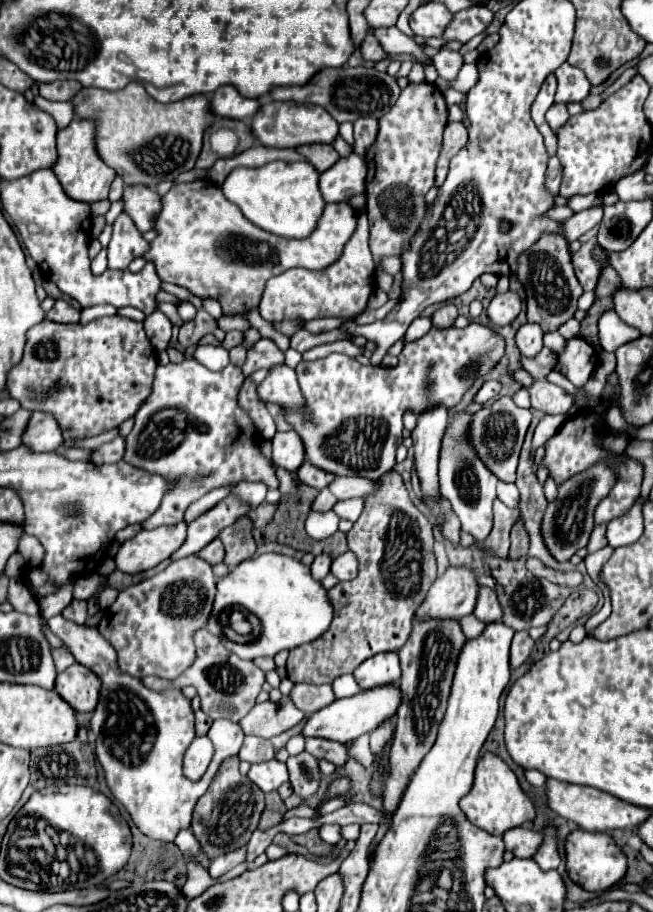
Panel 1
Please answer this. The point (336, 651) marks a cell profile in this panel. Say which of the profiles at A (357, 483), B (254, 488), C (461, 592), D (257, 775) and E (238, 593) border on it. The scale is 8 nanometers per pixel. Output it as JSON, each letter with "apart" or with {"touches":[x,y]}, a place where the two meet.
{"A":{"touches":[375,492]},"B":"apart","C":{"touches":[426,595]},"D":"apart","E":{"touches":[322,633]}}

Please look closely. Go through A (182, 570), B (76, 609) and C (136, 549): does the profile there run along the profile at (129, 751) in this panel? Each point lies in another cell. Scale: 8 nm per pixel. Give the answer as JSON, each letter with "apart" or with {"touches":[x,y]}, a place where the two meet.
{"A":{"touches":[116,655]},"B":{"touches":[71,620]},"C":"apart"}

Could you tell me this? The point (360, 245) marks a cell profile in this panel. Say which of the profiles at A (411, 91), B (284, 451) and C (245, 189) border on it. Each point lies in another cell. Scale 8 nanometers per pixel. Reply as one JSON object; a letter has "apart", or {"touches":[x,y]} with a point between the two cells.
{"A":{"touches":[368,238]},"B":"apart","C":"apart"}

